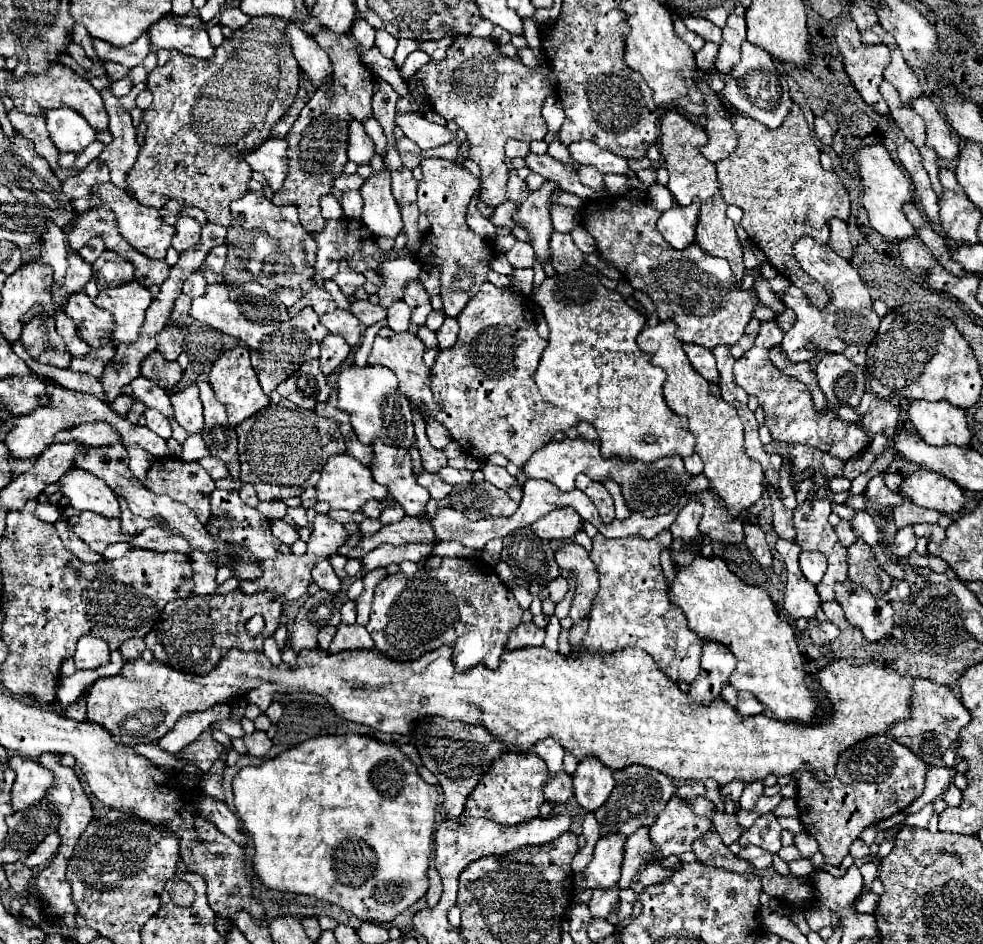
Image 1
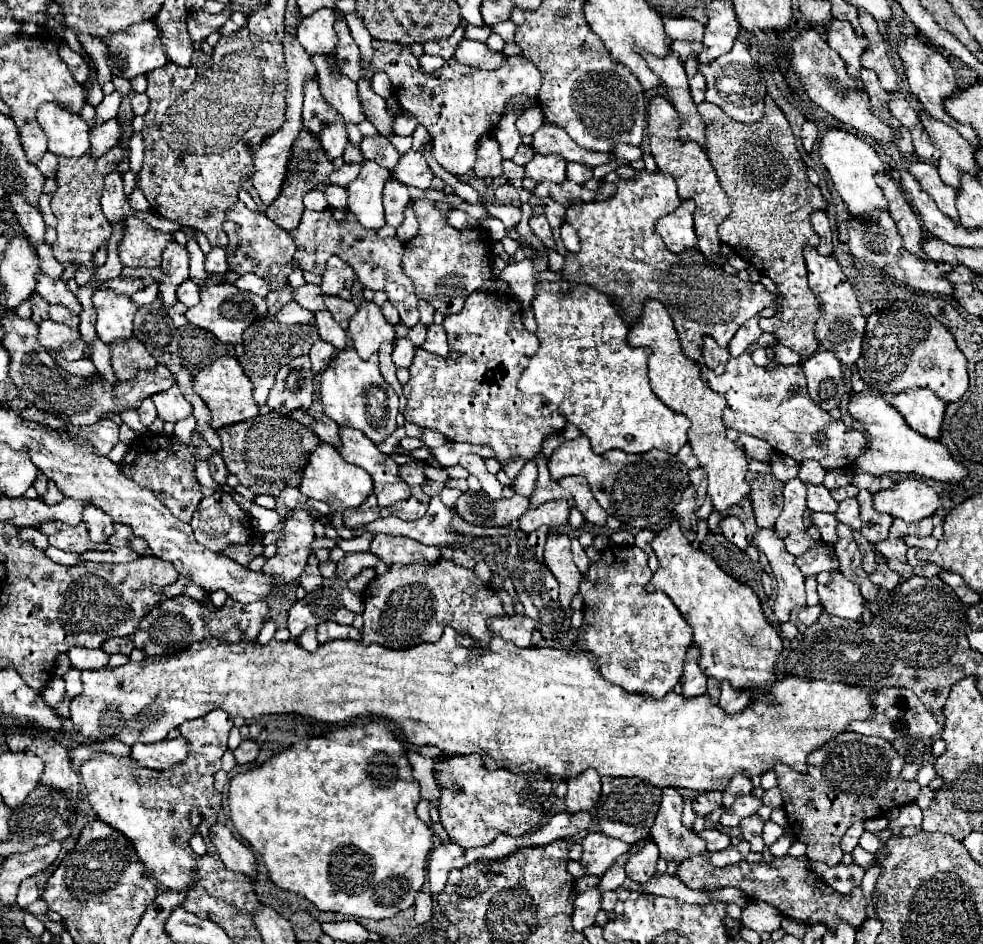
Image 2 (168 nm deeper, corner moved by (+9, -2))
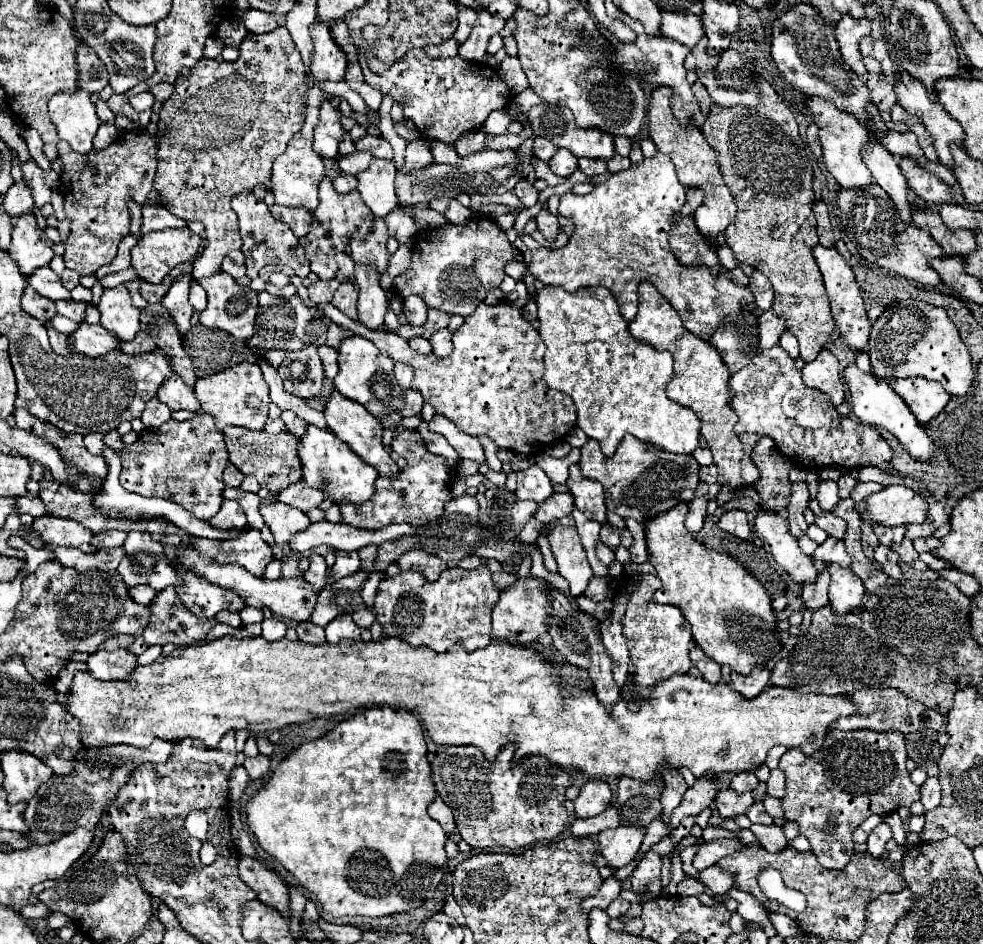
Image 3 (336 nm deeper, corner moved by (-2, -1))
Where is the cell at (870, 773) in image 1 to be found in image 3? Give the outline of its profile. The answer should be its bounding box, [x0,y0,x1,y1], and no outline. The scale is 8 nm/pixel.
[779,731,919,869]

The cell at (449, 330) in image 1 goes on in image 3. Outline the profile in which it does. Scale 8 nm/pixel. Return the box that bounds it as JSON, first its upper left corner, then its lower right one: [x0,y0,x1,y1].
[429,329,453,357]

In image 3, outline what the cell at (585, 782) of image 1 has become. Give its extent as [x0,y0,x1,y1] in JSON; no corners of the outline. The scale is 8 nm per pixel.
[575,781,611,819]

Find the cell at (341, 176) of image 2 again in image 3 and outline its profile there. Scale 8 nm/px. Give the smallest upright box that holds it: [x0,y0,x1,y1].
[337,151,373,175]

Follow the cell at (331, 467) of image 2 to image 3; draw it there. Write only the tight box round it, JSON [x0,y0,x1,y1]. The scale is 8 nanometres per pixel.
[299,425,379,505]

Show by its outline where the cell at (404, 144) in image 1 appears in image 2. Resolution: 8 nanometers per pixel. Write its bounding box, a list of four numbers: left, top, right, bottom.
[360,136,400,170]

